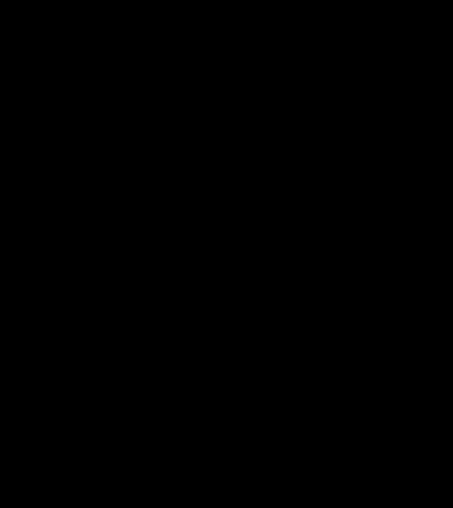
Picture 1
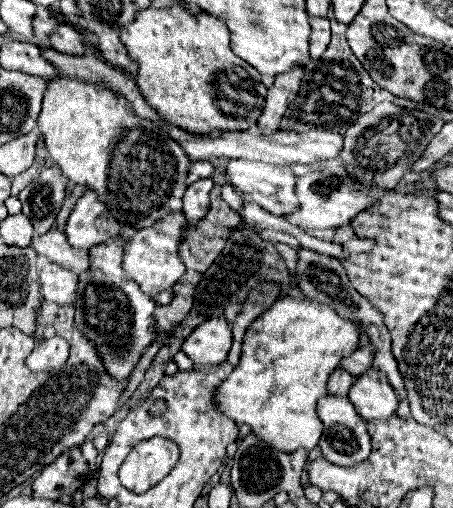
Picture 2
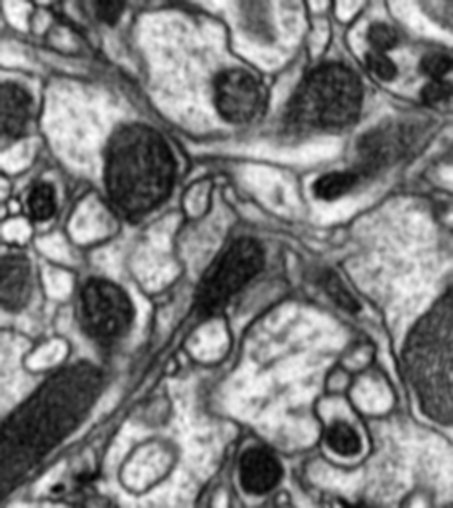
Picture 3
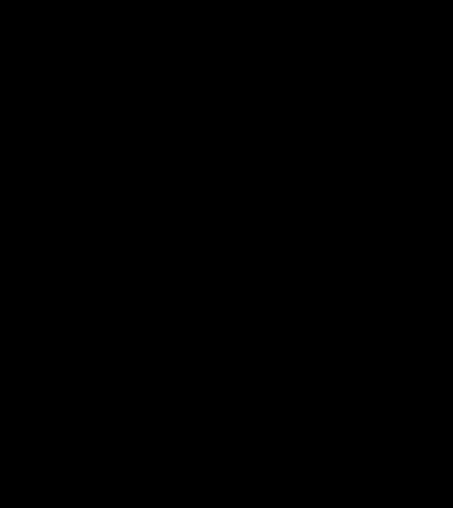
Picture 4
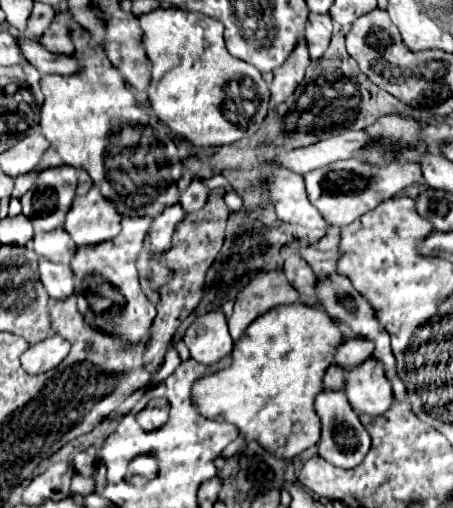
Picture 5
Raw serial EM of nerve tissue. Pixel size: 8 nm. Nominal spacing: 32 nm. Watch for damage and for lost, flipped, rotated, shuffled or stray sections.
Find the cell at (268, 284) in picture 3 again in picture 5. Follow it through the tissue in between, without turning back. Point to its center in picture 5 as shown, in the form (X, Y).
(272, 290)

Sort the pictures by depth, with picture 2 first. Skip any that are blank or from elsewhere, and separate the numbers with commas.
2, 3, 5

